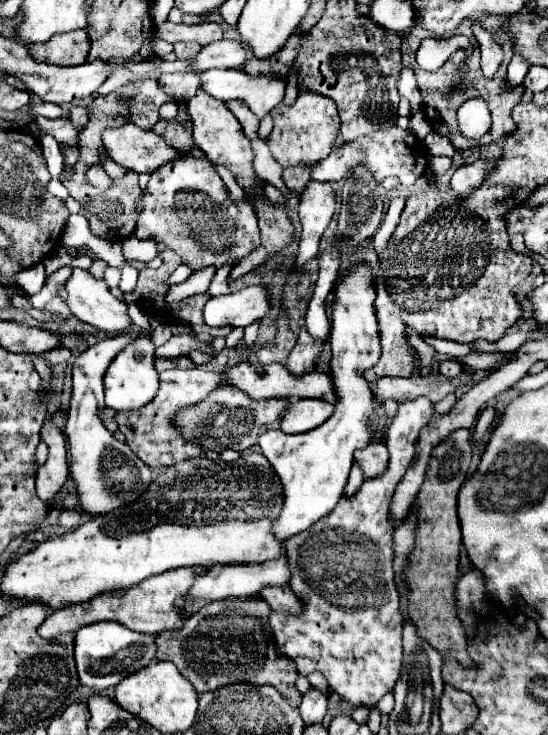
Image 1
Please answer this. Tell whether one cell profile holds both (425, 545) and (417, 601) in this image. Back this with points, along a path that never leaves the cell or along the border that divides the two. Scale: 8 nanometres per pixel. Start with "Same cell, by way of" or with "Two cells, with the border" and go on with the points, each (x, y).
Same cell, by way of (422, 574)

